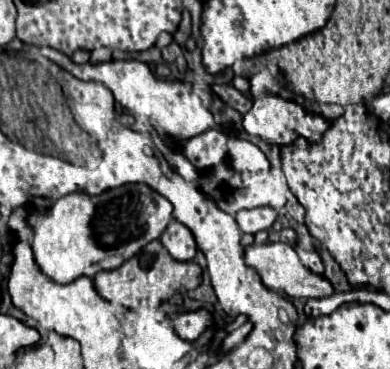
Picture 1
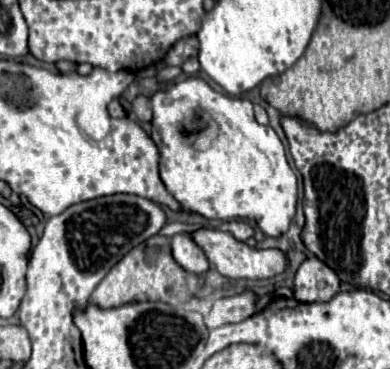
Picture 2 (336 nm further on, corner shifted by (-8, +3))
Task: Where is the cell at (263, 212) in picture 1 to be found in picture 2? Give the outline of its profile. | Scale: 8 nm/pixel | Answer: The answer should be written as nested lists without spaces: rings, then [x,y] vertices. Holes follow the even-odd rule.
[[[230,220],[230,222],[222,222],[220,230],[230,232],[236,240],[246,240],[246,238],[250,238],[250,236],[254,234],[252,226],[250,226],[248,222],[244,222],[244,220]]]

